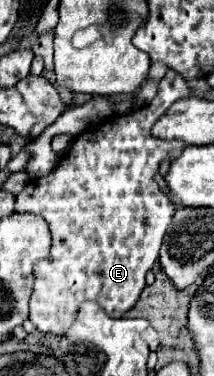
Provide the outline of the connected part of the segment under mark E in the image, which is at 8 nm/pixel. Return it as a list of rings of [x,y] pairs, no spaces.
[[[169,70],[159,84],[159,94],[149,106],[143,106],[131,114],[113,116],[97,126],[97,134],[83,132],[79,134],[67,154],[59,160],[53,172],[43,178],[29,182],[17,194],[17,212],[35,212],[41,214],[51,228],[53,246],[51,254],[35,264],[35,288],[31,296],[31,316],[29,320],[41,332],[63,336],[77,318],[77,308],[85,300],[97,302],[107,316],[121,318],[129,308],[139,300],[141,290],[145,288],[145,272],[153,268],[159,260],[159,248],[163,234],[173,218],[173,202],[159,190],[155,174],[159,164],[165,158],[177,158],[185,148],[181,140],[161,140],[151,134],[153,124],[165,114],[165,110],[181,98],[189,98],[193,92],[183,76]]]

